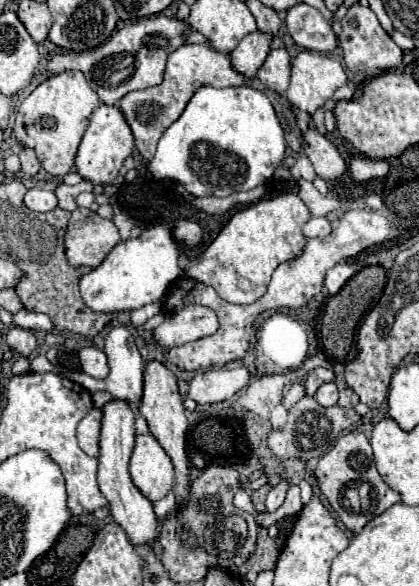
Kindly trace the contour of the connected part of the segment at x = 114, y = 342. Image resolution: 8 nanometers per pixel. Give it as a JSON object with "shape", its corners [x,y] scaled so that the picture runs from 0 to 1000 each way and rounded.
{"shape":[[[291,555],[272,558],[248,575],[248,602],[258,609],[258,626],[263,626],[258,643],[220,654],[200,654],[200,660],[215,671],[258,667],[267,677],[325,691],[339,671],[344,619],[315,568]]]}

